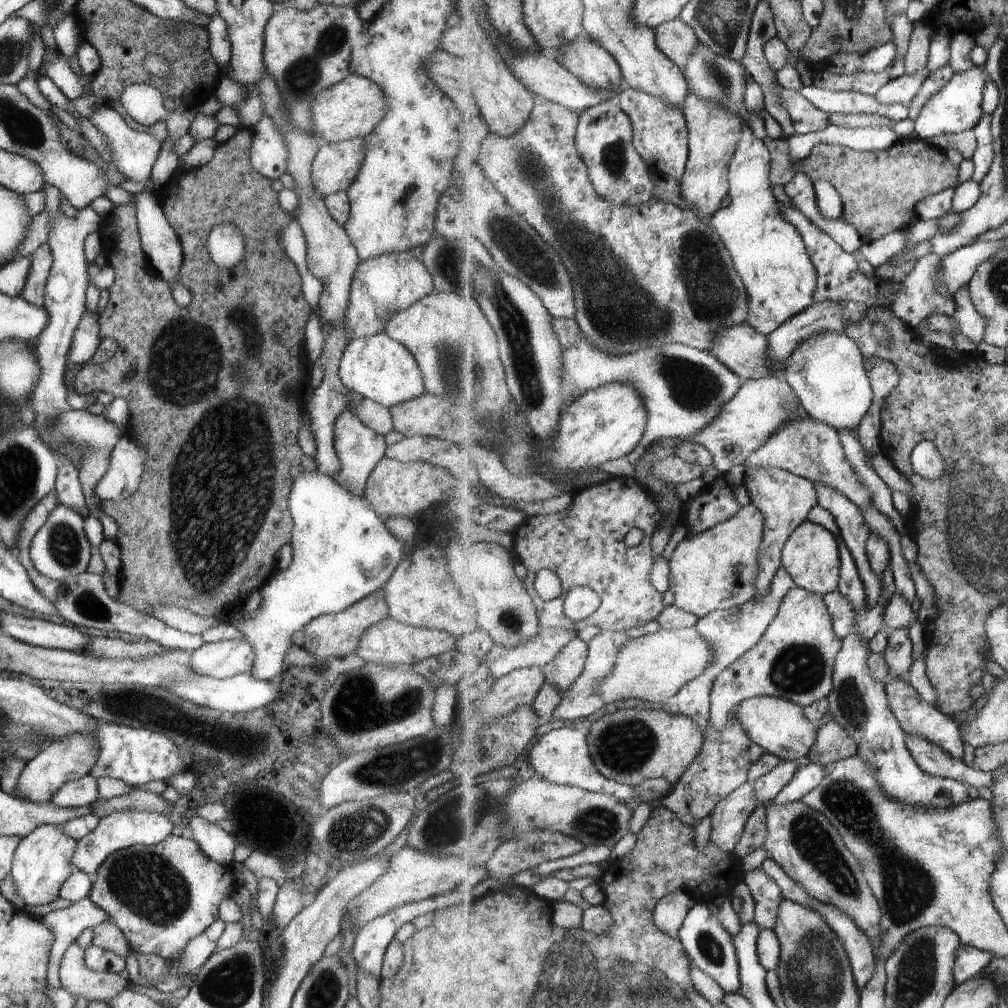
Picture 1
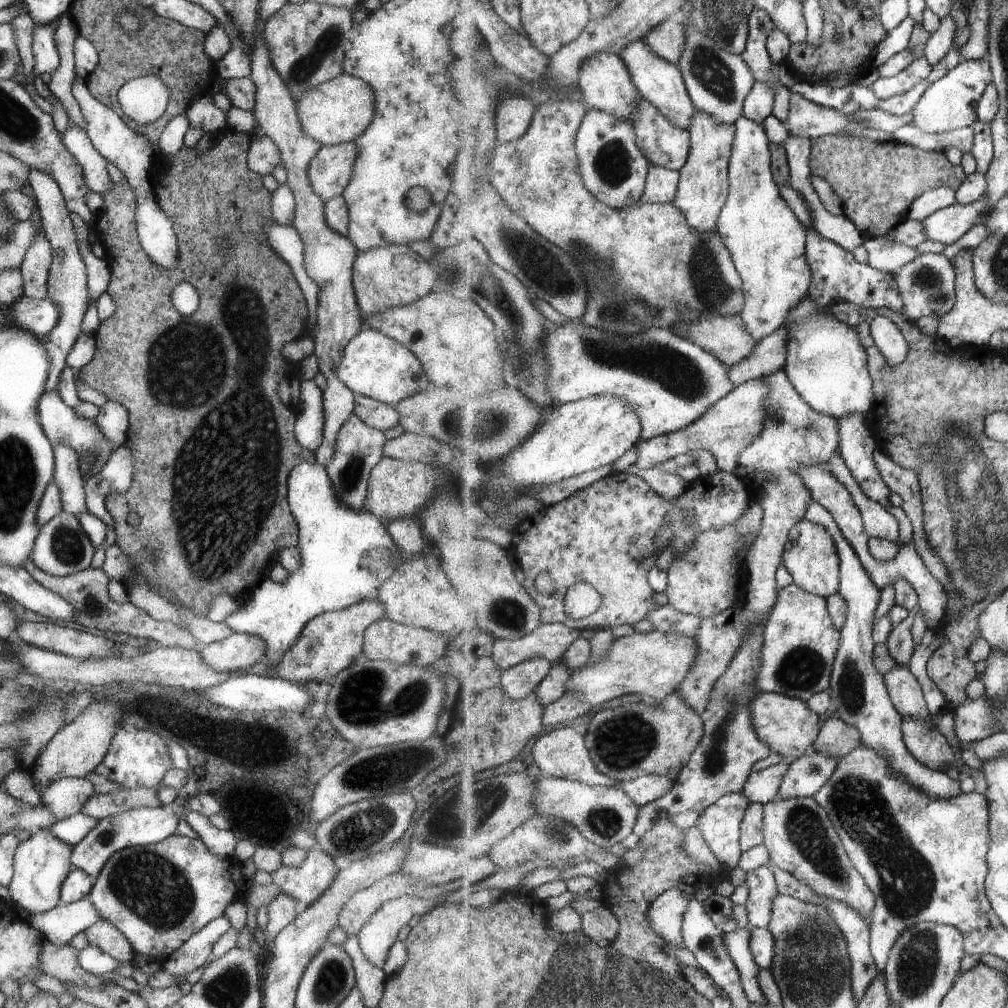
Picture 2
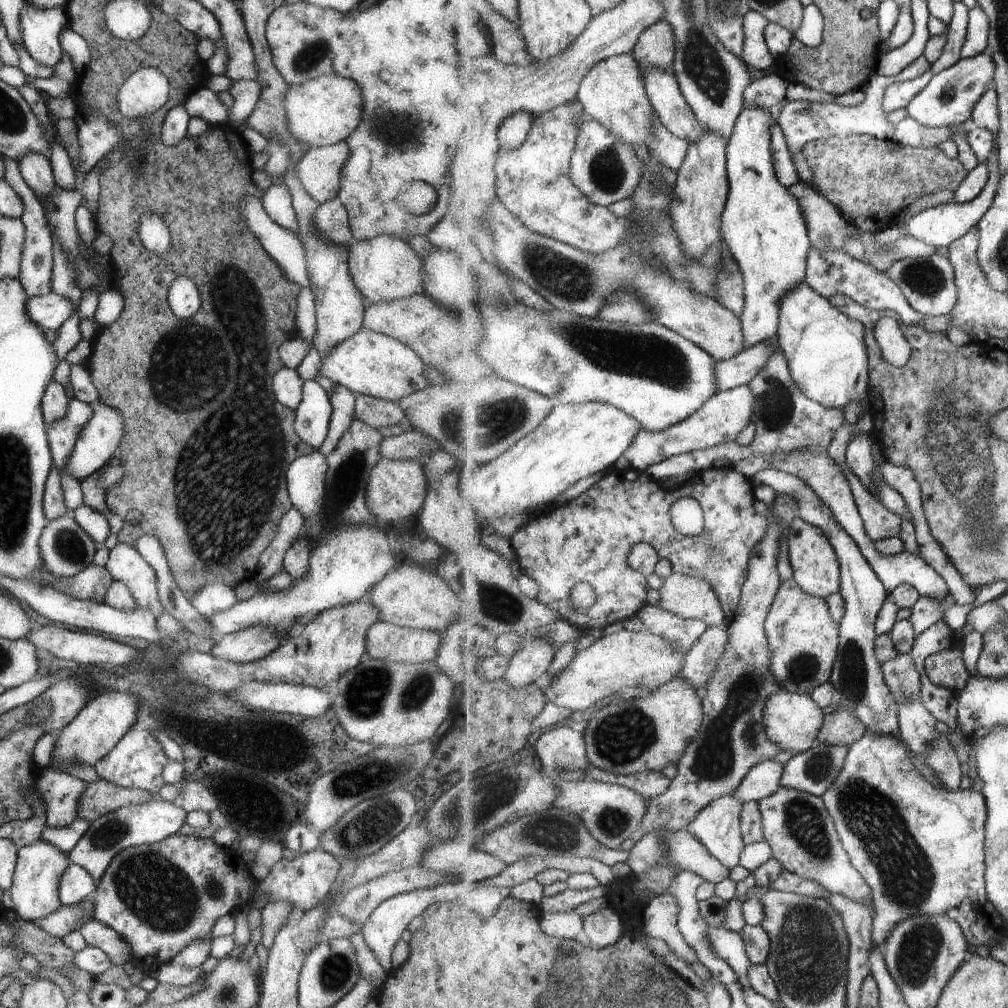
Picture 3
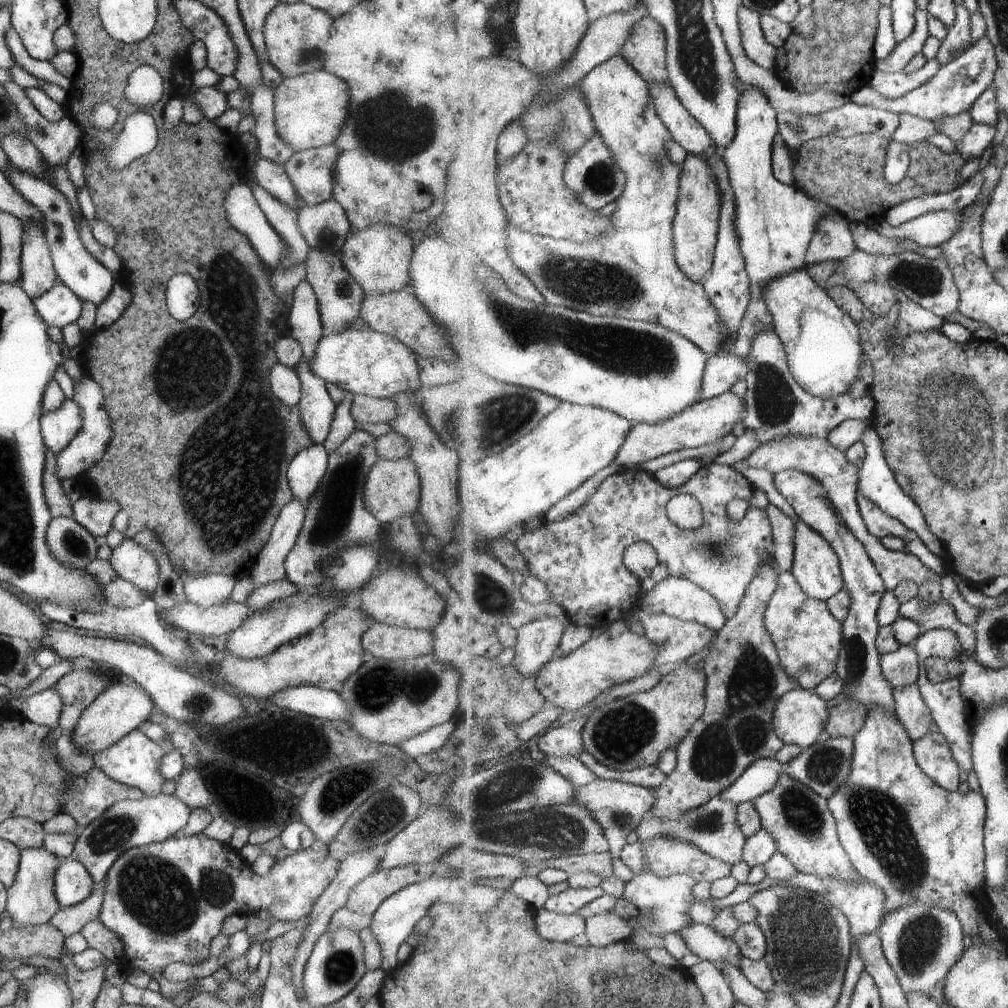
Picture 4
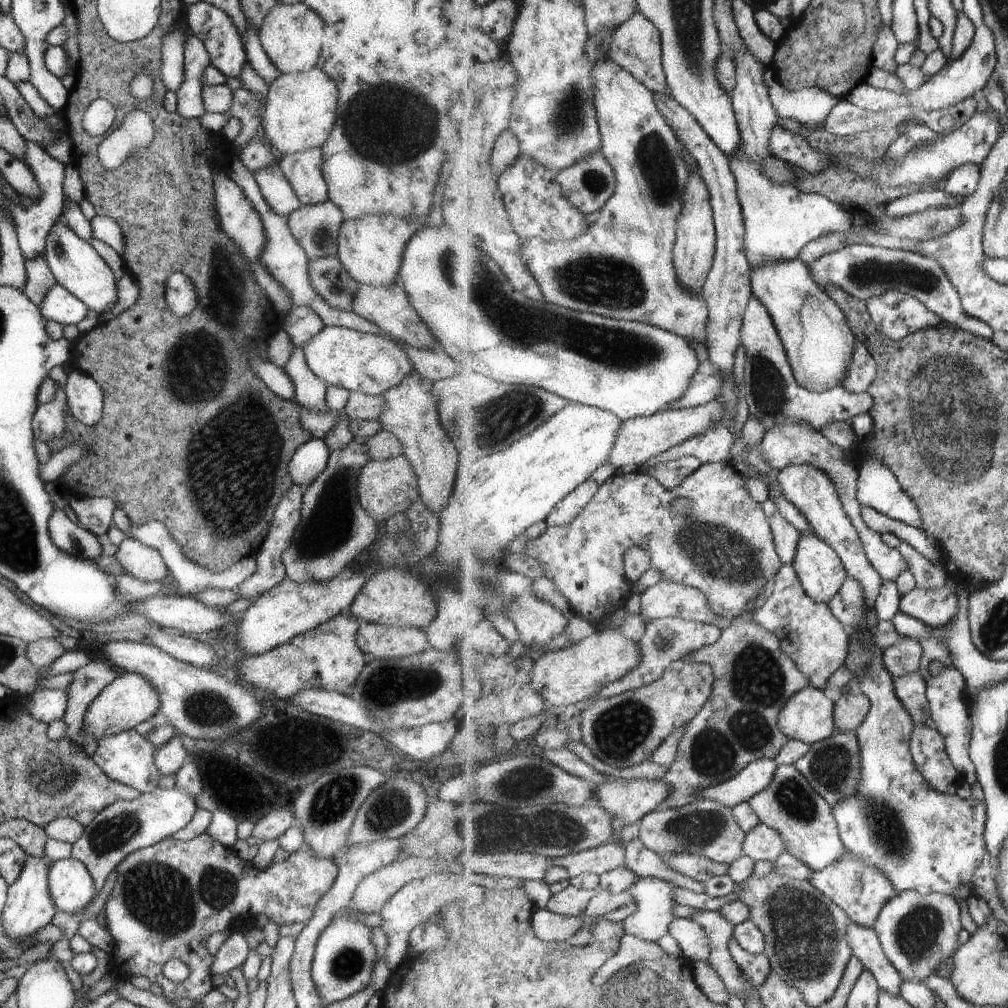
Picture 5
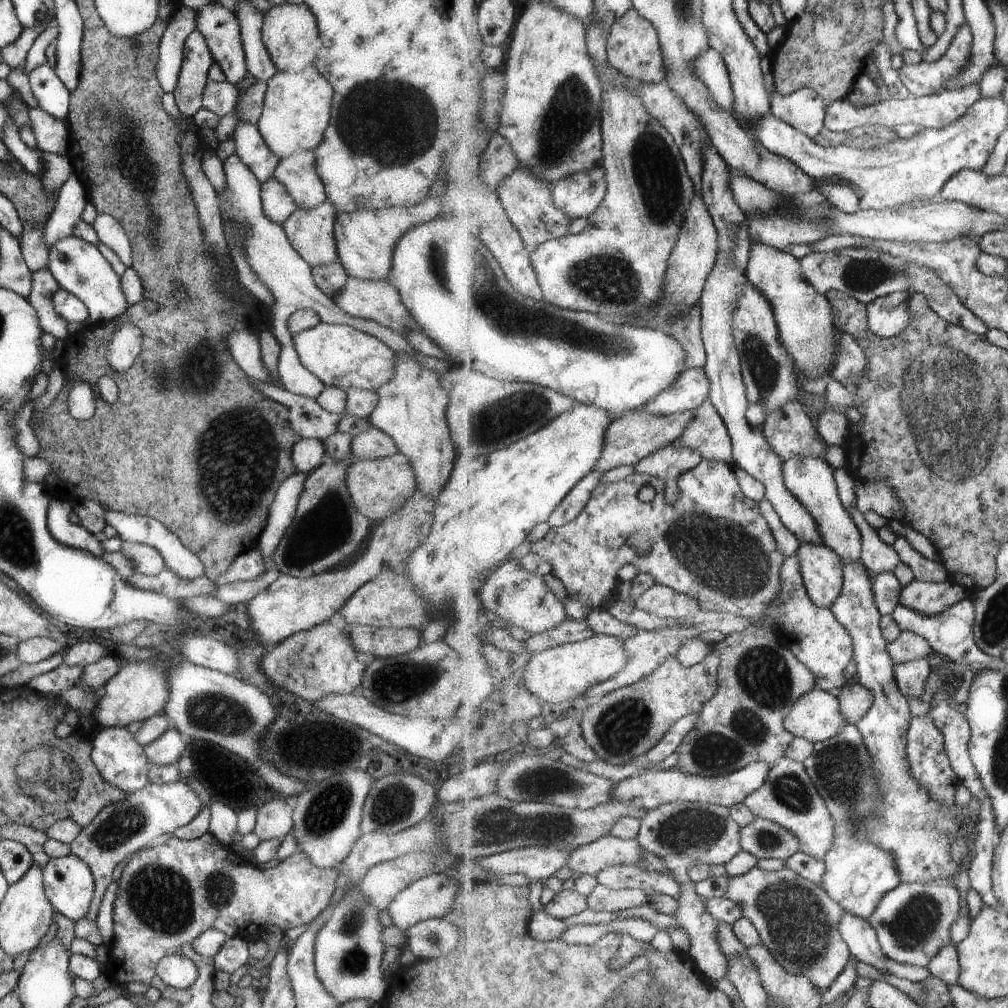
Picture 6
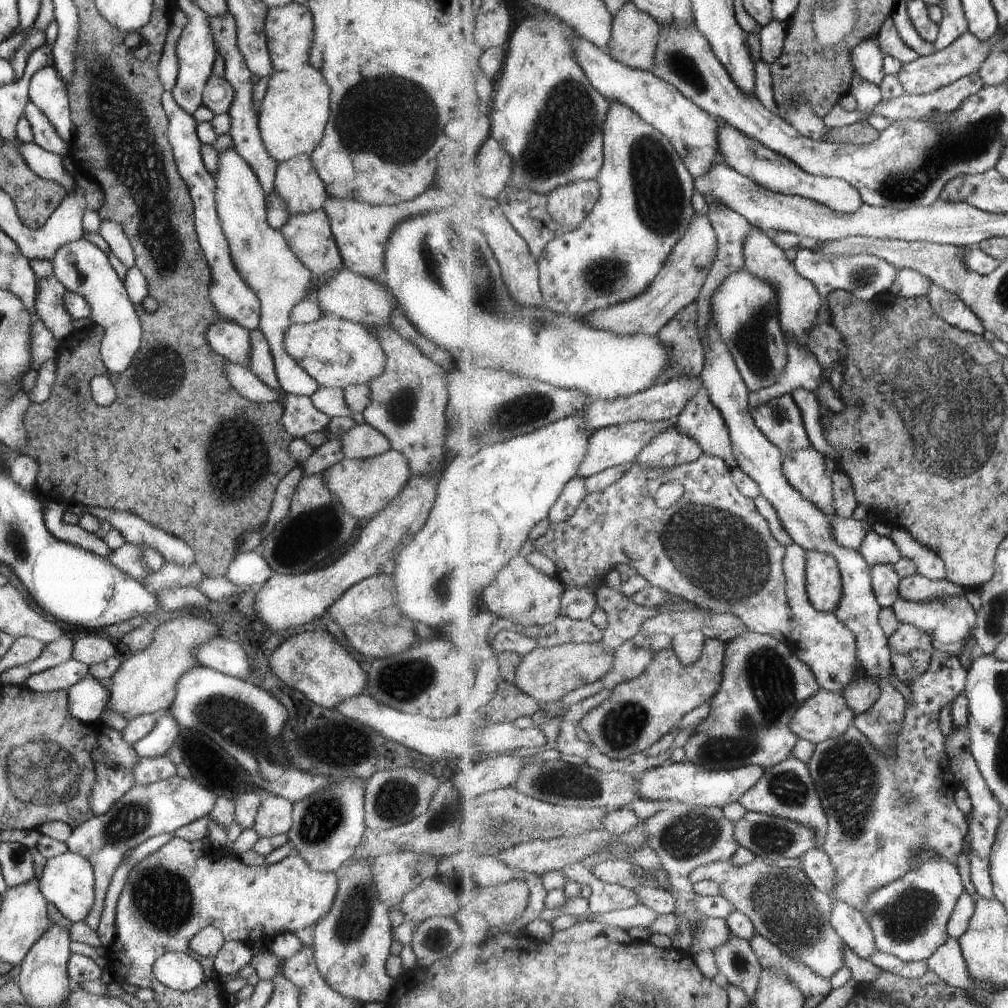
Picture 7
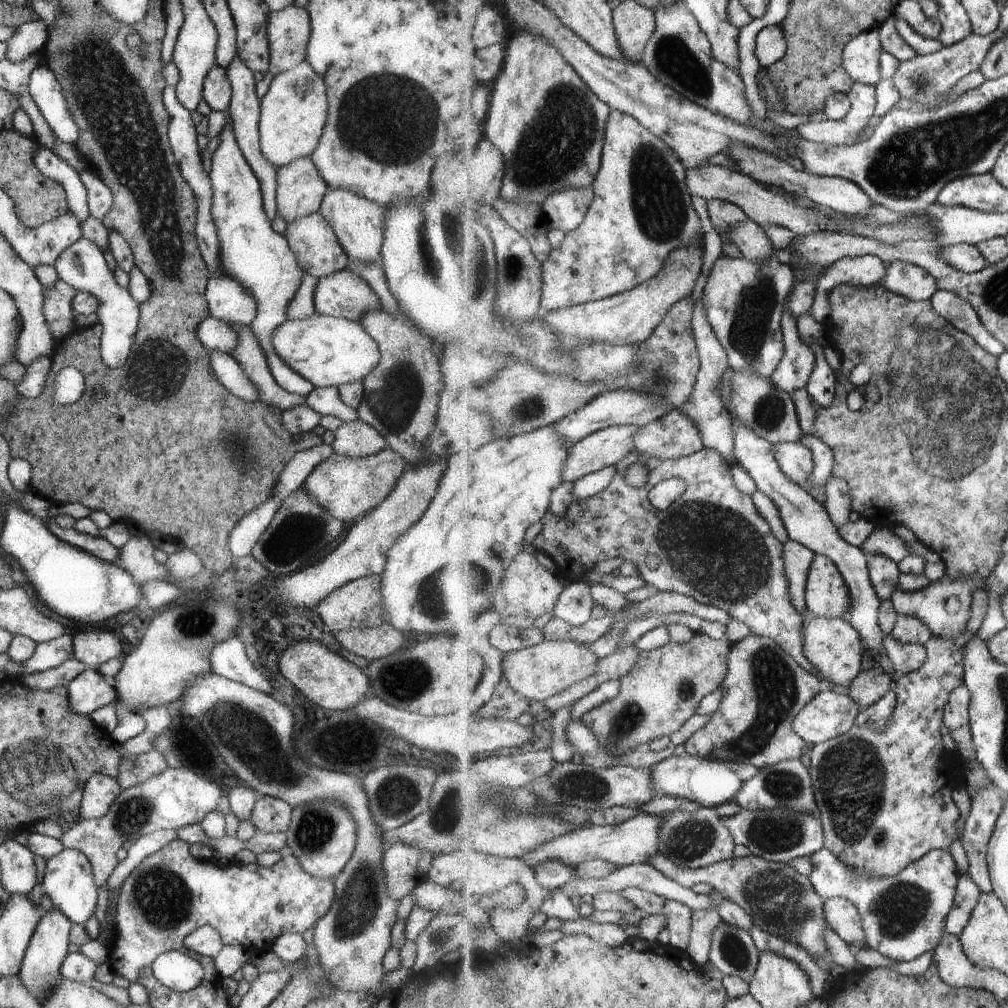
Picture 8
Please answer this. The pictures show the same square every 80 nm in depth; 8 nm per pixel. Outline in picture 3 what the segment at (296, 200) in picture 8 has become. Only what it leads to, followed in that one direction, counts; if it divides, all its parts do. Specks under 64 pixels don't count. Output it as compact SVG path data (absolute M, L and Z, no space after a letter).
M345 141L311 147L294 165L294 175L305 192L322 203L337 196L340 190L340 170L349 156Z

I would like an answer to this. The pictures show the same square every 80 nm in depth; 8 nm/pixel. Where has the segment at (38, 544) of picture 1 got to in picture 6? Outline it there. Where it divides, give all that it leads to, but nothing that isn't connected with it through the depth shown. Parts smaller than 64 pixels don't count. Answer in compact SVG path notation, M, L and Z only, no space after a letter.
M50 498L47 506L46 526L49 535L60 544L101 556L104 552L96 536L84 530L80 525L71 524L67 512L72 511L71 502Z

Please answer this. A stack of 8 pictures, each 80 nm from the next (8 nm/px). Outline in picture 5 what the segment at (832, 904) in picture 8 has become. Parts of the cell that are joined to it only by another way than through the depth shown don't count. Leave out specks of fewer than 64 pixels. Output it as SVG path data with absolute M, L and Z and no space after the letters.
M850 920L847 936L854 956L861 960L864 969L868 969L875 976L879 988L889 994L899 994L901 974L885 955L876 930L867 926L859 926Z

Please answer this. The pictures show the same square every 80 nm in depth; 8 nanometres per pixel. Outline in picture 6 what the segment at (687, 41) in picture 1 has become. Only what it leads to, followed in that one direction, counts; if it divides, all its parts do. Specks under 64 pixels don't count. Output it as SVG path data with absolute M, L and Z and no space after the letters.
M631 8L626 16L621 16L616 24L613 24L609 39L607 40L608 62L623 72L625 76L633 76L637 80L645 80L645 84L655 84L667 80L664 69L664 54L660 46L660 34L656 25L647 17Z

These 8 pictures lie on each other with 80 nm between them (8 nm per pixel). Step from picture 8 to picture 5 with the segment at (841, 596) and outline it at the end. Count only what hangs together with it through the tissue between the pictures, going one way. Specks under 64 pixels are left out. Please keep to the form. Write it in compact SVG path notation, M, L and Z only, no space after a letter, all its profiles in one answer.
M814 532L801 535L794 566L805 593L821 604L829 604L848 579L837 552Z

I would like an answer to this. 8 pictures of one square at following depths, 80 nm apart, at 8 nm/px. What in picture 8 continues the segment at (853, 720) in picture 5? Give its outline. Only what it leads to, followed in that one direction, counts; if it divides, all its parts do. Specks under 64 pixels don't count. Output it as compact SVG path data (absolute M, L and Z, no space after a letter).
M875 664L851 684L851 698L858 703L860 710L869 709L894 690L892 682L891 676Z

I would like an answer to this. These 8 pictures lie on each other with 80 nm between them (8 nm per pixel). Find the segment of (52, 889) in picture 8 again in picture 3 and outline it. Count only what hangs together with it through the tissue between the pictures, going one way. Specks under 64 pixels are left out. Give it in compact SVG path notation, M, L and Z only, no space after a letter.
M68 863L67 868L59 876L57 896L60 905L69 906L79 903L92 895L96 883L81 866Z

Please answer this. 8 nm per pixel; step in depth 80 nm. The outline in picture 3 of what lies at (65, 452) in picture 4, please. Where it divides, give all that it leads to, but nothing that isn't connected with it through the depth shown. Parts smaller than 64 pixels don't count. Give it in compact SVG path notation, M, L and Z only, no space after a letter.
M100 400L90 403L92 414L82 426L79 436L74 442L73 450L67 459L64 471L80 481L102 467L116 451L124 434L124 418L114 408L104 405Z

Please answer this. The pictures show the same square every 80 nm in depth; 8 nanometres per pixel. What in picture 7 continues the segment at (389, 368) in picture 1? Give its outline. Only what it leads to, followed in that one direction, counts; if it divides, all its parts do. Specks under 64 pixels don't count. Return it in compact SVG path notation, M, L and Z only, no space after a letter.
M329 315L319 316L308 324L290 323L283 336L283 348L285 354L293 358L319 387L342 389L352 385L367 385L371 378L383 372L385 365L385 354L365 325Z

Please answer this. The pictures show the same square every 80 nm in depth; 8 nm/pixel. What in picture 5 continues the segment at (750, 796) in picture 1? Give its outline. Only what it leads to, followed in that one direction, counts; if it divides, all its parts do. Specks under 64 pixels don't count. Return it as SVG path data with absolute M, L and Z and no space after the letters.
M700 799L681 808L656 809L645 814L639 822L637 838L647 850L669 859L675 854L697 854L713 862L731 865L744 856L745 834L732 808L715 800Z

